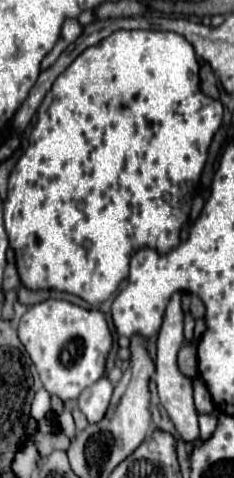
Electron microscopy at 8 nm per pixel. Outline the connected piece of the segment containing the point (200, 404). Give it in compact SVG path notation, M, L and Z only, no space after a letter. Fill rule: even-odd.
M196 389L196 409L200 413L208 413L214 409L214 403L210 399L210 393L208 389Z

